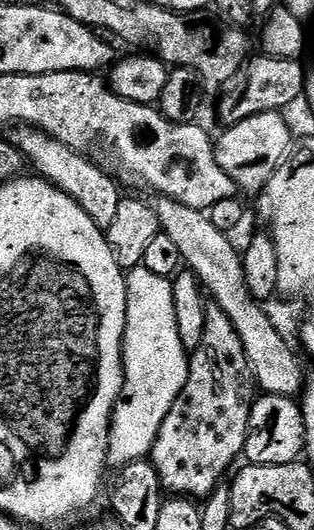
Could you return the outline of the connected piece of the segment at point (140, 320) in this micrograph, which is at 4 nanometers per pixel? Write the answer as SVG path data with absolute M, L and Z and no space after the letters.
M142 267L127 270L126 280L128 282L128 294L126 295L126 327L124 328L124 386L120 392L120 402L116 404L116 410L112 413L112 430L108 436L108 463L112 467L129 465L132 461L143 461L151 454L154 439L158 439L158 431L162 427L162 421L166 419L166 415L170 415L170 407L174 407L182 387L186 387L188 362L190 360L189 350L182 347L182 335L178 335L178 319L174 315L172 281L162 275L154 275L154 271L146 271Z

